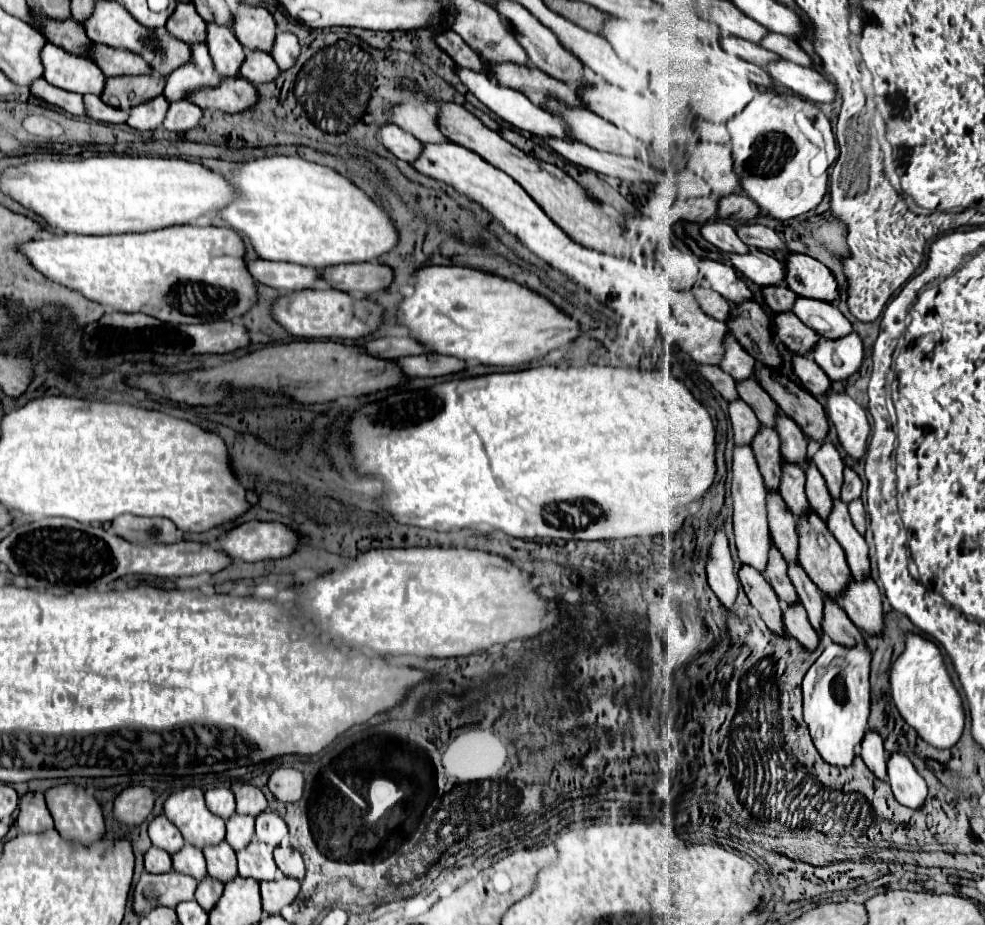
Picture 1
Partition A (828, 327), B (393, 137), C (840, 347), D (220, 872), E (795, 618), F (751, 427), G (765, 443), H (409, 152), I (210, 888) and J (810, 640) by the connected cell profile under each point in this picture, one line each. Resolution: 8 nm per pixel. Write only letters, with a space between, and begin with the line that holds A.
A
B H
C
D
E J
F
G
I

